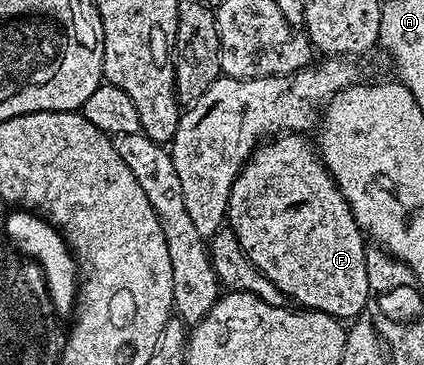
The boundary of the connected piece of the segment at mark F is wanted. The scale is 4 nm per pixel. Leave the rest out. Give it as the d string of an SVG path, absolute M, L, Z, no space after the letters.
M286 131L281 135L275 136L273 139L263 140L258 148L250 154L250 157L246 160L246 166L240 171L240 175L234 180L230 188L230 198L228 199L228 207L226 208L228 228L236 235L236 239L240 243L244 255L248 255L248 259L252 264L265 277L272 279L272 283L276 283L276 287L280 287L282 294L293 302L295 306L303 309L313 309L315 313L327 313L328 316L339 319L347 319L346 317L354 319L365 310L368 303L368 267L366 266L368 245L364 240L362 228L356 223L356 219L344 199L344 195L338 190L334 176L326 170L326 162L322 160L319 150L315 146L313 149L305 141L306 139L305 136Z

